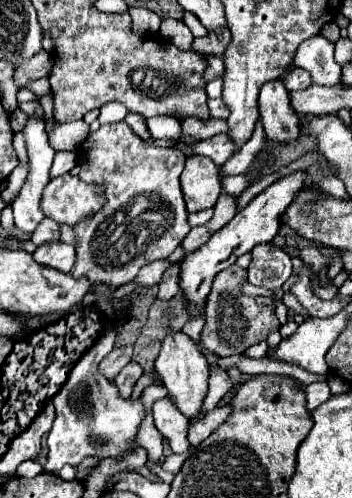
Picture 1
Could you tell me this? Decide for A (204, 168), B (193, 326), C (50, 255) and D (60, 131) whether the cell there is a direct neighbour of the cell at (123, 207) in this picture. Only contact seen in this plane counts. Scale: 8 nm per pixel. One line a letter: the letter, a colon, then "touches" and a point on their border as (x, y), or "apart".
A: touches (181, 186)
B: apart
C: touches (75, 259)
D: touches (83, 141)

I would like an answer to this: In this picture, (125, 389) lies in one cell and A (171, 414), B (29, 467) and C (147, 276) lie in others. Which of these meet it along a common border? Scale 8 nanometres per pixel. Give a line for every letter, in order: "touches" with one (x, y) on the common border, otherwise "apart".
A: apart
B: apart
C: apart

